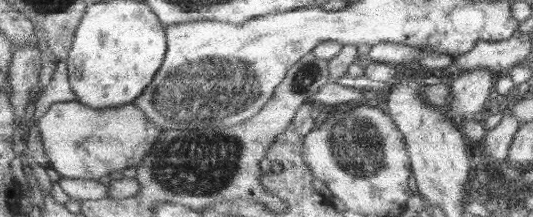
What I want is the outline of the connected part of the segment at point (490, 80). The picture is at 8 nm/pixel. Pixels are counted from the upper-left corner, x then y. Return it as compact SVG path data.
M485 68L467 70L455 77L449 86L449 108L458 120L473 117L487 107L495 80L496 75Z

